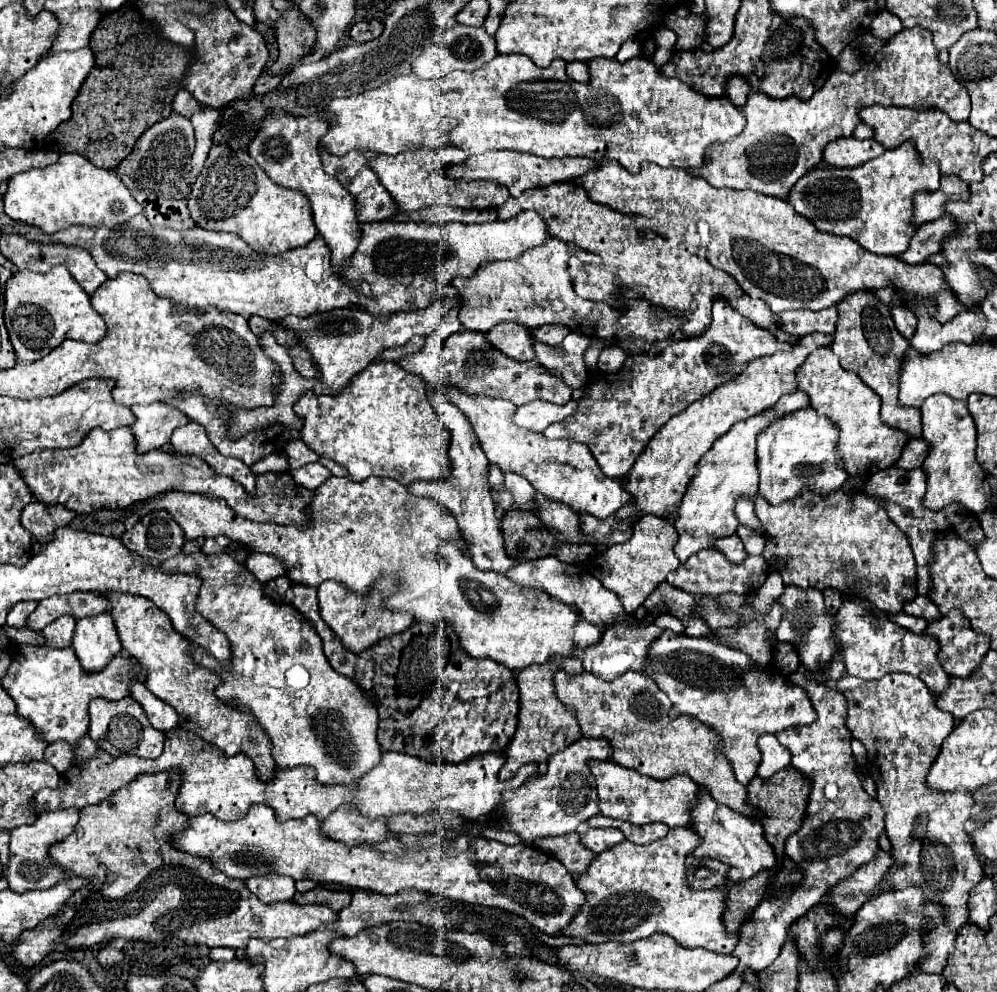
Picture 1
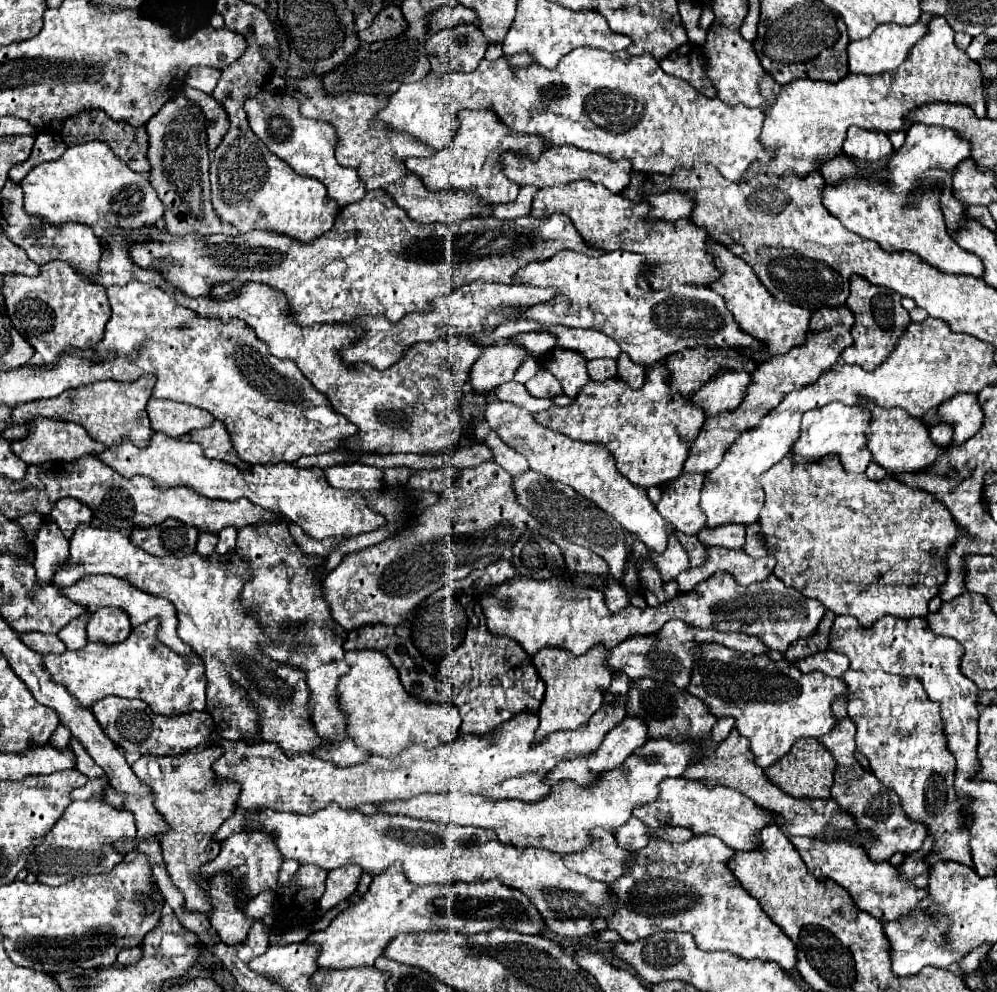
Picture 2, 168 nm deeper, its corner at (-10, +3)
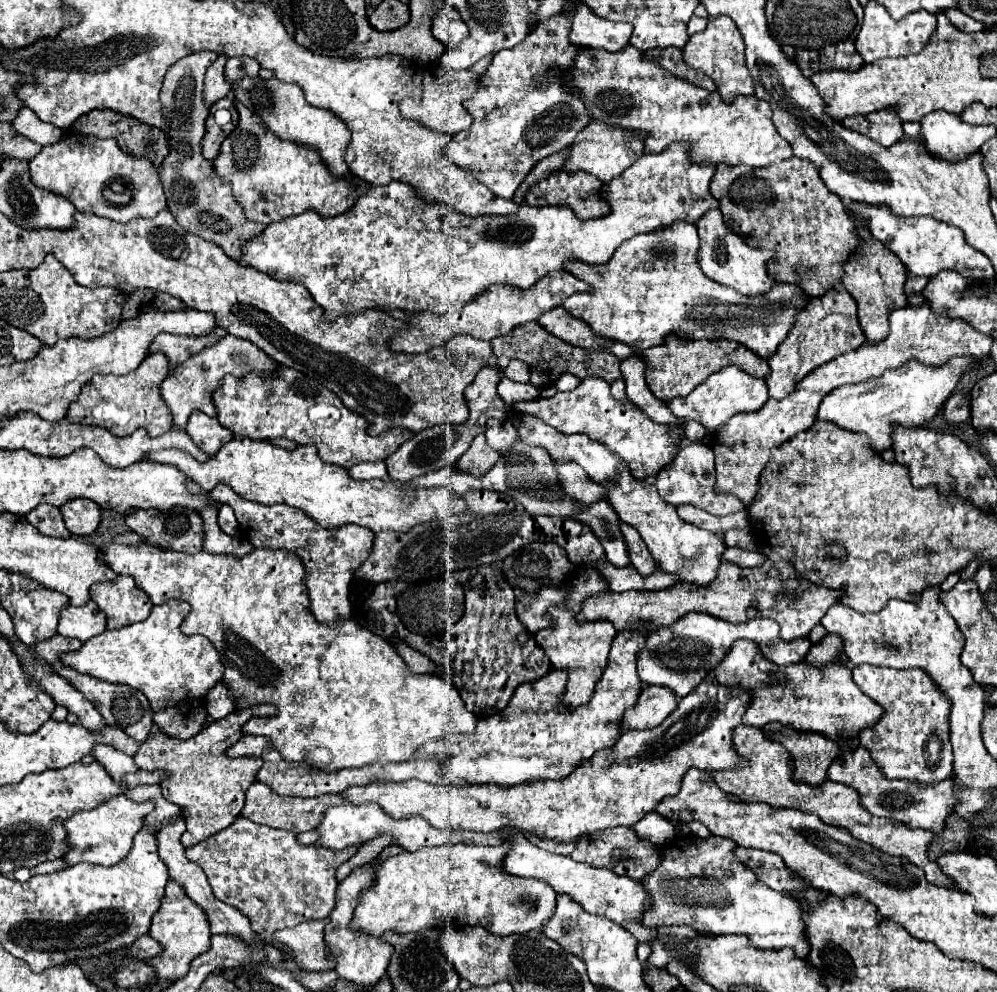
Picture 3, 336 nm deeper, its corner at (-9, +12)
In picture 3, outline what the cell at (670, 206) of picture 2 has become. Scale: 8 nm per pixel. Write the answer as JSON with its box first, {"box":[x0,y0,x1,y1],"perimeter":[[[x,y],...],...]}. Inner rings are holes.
{"box":[240,143,718,319],"perimeter":[[[672,143],[660,153],[638,159],[638,163],[618,175],[614,183],[603,184],[600,195],[610,203],[610,215],[594,221],[576,219],[574,211],[566,205],[530,207],[528,203],[524,203],[514,215],[468,217],[450,205],[428,203],[414,187],[402,181],[392,181],[384,187],[372,187],[352,209],[338,217],[324,217],[308,211],[270,223],[260,237],[242,247],[240,263],[274,279],[302,283],[314,301],[326,311],[324,319],[354,315],[370,307],[432,313],[460,311],[470,299],[476,299],[492,285],[528,289],[550,271],[562,271],[568,259],[578,259],[588,265],[606,263],[622,241],[638,233],[650,233],[658,227],[668,227],[674,221],[696,223],[706,211],[718,209],[718,201],[710,195],[710,179],[716,165],[694,163],[688,153],[690,143]]]}

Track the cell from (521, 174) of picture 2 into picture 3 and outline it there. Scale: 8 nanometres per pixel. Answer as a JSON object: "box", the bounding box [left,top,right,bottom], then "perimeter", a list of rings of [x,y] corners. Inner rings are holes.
{"box":[564,121,646,183],"perimeter":[[[592,121],[584,131],[578,133],[564,167],[568,171],[586,171],[602,183],[608,183],[618,177],[626,167],[630,167],[638,157],[644,155],[644,141],[646,135],[630,135],[630,131],[622,131],[622,127],[606,127],[606,123]]]}

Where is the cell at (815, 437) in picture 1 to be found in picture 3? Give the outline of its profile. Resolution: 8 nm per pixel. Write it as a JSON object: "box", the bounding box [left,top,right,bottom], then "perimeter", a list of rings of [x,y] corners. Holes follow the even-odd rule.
{"box":[818,357,980,453],"perimeter":[[[956,357],[940,367],[926,367],[918,361],[908,361],[900,369],[884,371],[878,379],[856,385],[842,385],[834,389],[822,399],[818,421],[832,421],[842,429],[866,433],[872,441],[872,447],[882,453],[886,449],[892,449],[894,425],[918,429],[930,423],[944,405],[944,401],[952,395],[958,381],[978,367],[980,361],[976,361],[974,357]]]}

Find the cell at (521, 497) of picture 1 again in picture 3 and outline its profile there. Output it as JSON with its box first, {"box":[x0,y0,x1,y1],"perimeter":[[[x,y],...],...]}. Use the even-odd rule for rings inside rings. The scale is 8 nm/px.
{"box":[486,419,518,453],"perimeter":[[[488,419],[486,425],[486,441],[500,453],[506,453],[518,439],[518,431],[510,419]]]}

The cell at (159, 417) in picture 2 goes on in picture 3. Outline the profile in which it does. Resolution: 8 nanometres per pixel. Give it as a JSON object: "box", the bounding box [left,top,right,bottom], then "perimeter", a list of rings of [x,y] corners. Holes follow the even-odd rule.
{"box":[162,333,278,429],"perimeter":[[[226,333],[218,339],[218,343],[204,347],[202,351],[198,351],[190,359],[186,359],[186,365],[178,367],[178,371],[174,375],[166,377],[166,381],[162,383],[162,397],[174,415],[174,425],[178,429],[184,429],[186,421],[194,409],[198,409],[210,417],[216,417],[212,393],[222,385],[224,375],[234,375],[236,379],[242,379],[242,375],[258,373],[260,377],[268,379],[268,377],[276,375],[276,369],[278,369],[278,363],[274,359],[270,359],[270,355],[262,353],[262,349],[254,347],[254,343]]]}

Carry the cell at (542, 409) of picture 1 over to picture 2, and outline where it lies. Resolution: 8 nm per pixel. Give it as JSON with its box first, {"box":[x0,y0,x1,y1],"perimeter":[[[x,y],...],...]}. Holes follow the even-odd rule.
{"box":[495,382,553,414],"perimeter":[[[507,382],[507,384],[501,384],[499,388],[495,388],[495,396],[499,400],[505,400],[505,402],[511,402],[515,406],[521,406],[525,410],[529,410],[531,414],[537,414],[537,412],[543,412],[547,408],[553,406],[553,400],[547,400],[547,398],[535,398],[527,392],[527,388],[519,382]]]}

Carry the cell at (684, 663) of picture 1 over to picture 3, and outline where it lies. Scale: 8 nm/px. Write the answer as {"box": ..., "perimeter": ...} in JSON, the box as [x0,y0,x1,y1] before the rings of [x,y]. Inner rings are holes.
{"box":[710,639,882,741],"perimeter":[[[740,639],[732,645],[728,657],[710,673],[710,679],[718,679],[728,687],[740,687],[752,691],[750,709],[742,723],[764,727],[766,723],[778,721],[794,727],[796,731],[822,733],[832,741],[846,741],[856,737],[860,731],[874,727],[882,717],[882,707],[870,699],[852,679],[852,671],[846,665],[830,665],[824,669],[808,667],[804,661],[796,665],[778,667],[764,659],[752,641]]]}

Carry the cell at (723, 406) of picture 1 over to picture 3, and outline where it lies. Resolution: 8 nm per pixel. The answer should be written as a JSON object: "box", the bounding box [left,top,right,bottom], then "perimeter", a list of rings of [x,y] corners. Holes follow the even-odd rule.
{"box":[766,289,866,399],"perimeter":[[[832,289],[826,291],[826,295],[814,297],[808,307],[796,317],[794,327],[790,329],[788,337],[780,343],[778,351],[768,357],[772,373],[766,377],[768,393],[774,399],[784,399],[788,397],[796,383],[806,377],[806,373],[814,371],[816,367],[832,361],[834,357],[858,349],[866,341],[864,331],[858,325],[858,315],[856,315],[856,301],[850,297],[848,291]]]}

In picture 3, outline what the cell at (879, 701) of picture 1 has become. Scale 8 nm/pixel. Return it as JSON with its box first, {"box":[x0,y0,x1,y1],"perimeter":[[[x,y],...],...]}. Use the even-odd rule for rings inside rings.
{"box":[852,665,952,785],"perimeter":[[[856,665],[852,673],[856,685],[884,707],[882,719],[858,735],[860,745],[868,747],[874,763],[884,775],[888,779],[906,779],[924,785],[948,779],[952,773],[950,727],[946,723],[950,715],[950,699],[934,687],[934,681],[918,669]]]}

